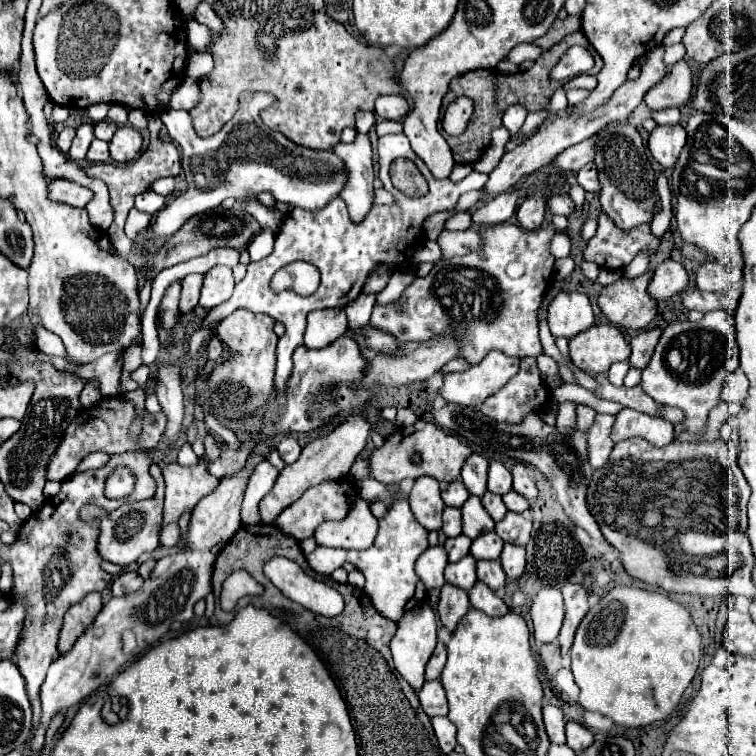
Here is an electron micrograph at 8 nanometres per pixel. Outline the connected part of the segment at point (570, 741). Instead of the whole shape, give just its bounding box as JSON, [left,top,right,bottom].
[567,722,595,752]

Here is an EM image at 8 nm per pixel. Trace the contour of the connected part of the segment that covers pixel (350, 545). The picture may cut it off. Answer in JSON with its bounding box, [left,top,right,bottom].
[313,498,377,550]

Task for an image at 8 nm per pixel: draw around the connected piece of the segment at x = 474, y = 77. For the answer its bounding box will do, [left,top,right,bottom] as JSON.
[443,32,603,164]

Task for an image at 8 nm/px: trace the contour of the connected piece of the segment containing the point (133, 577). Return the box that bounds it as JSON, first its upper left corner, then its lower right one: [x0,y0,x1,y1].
[111,572,143,596]

